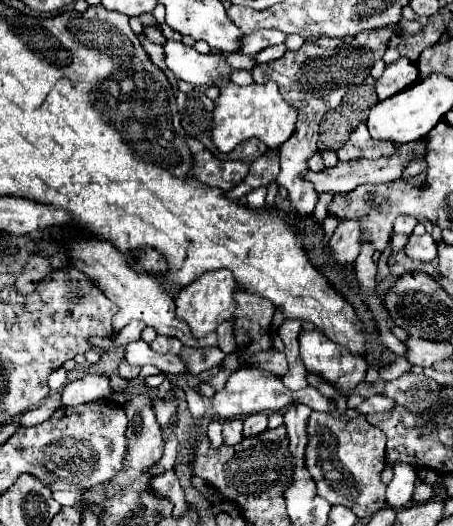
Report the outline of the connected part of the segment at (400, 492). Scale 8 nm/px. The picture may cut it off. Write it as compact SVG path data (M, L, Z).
M396 463L392 467L394 467L394 479L390 481L388 491L386 491L386 503L398 509L398 507L406 507L412 503L416 471L404 463Z

